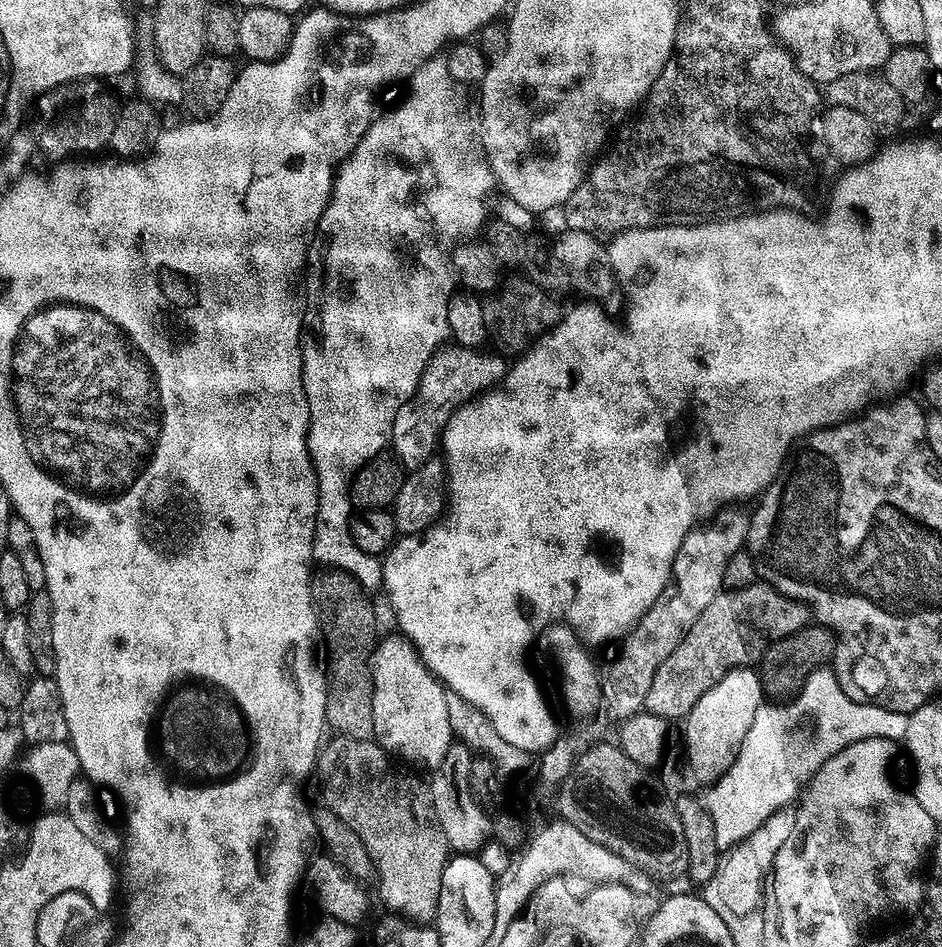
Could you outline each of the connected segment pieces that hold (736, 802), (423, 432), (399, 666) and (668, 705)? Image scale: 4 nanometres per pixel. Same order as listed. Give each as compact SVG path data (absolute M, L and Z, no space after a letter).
M831 667L816 668L810 674L810 678L806 678L800 691L787 702L765 702L760 705L754 714L754 722L750 730L746 730L746 738L730 770L720 775L719 780L711 785L712 789L708 793L703 793L704 808L714 822L714 838L718 846L721 850L727 850L742 842L742 838L754 834L754 830L758 830L758 826L762 826L762 822L766 822L766 818L774 814L774 810L791 805L801 795L802 789L811 780L812 775L846 746L866 738L903 741L907 725L908 716L905 713L850 699L842 690Z
M452 342L441 346L430 358L416 394L400 407L392 423L390 448L405 469L420 468L427 460L433 459L441 447L444 427L452 415L468 401L497 387L508 375L509 361L504 361L499 351L484 351L488 350L464 348Z
M402 634L379 641L372 655L373 737L389 757L401 756L427 770L436 769L454 742L450 713L446 711L449 693L425 664L416 648Z
M757 582L745 588L722 590L698 614L698 622L674 646L672 653L658 666L654 673L654 682L646 694L644 711L661 716L669 722L679 721L688 715L688 711L730 670L751 668L759 665L764 651L773 640L794 634L808 627L810 613L808 607L789 596L782 596L778 589L769 584Z

